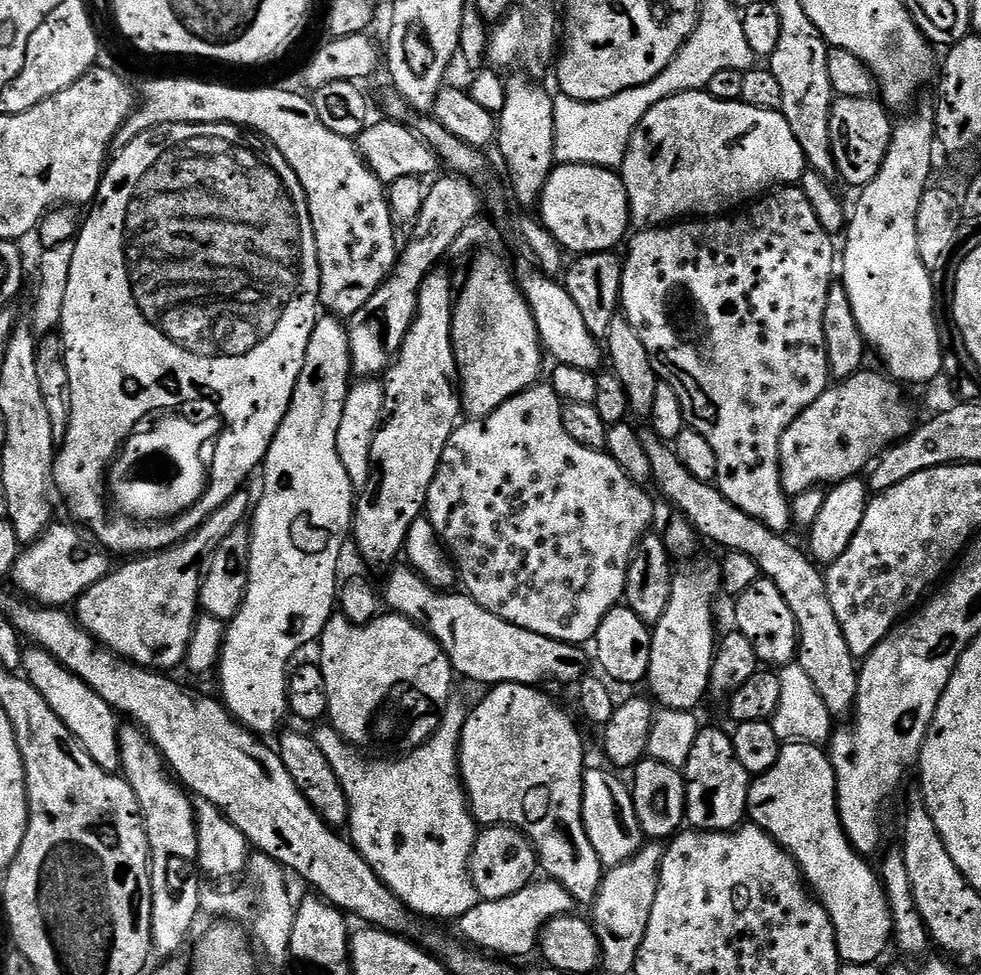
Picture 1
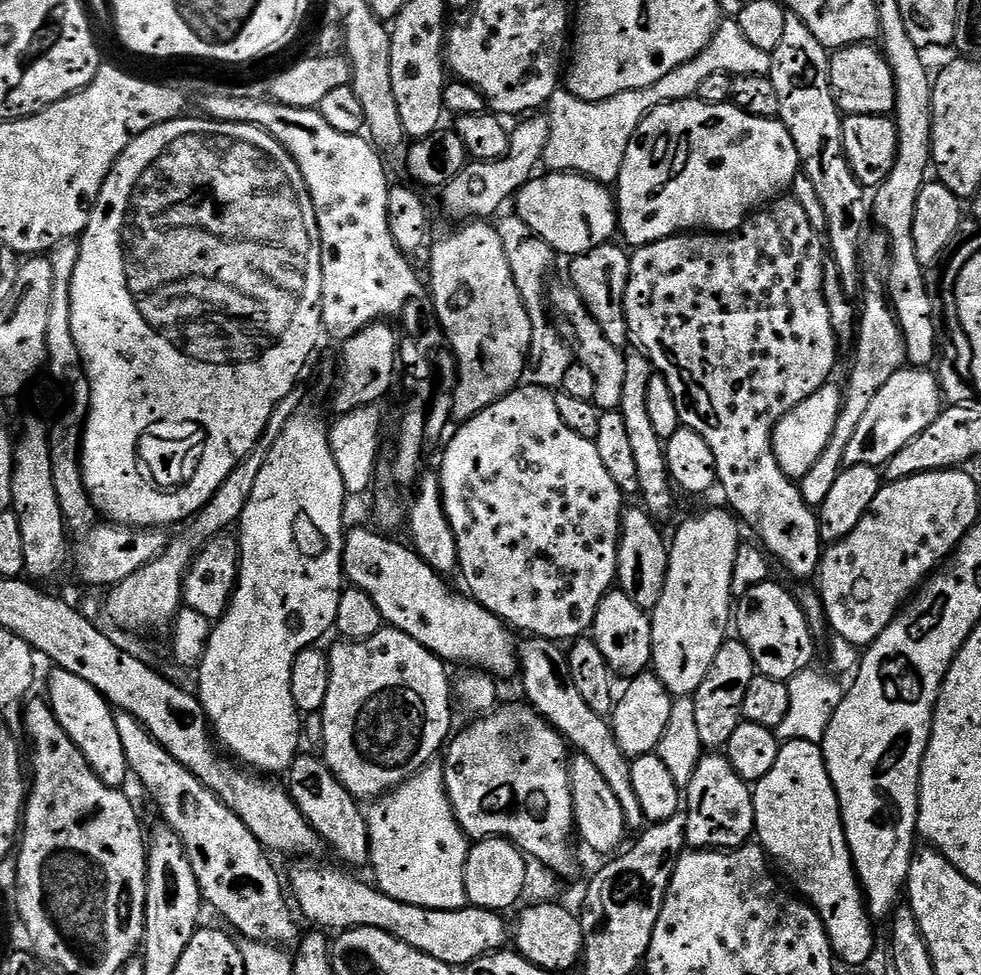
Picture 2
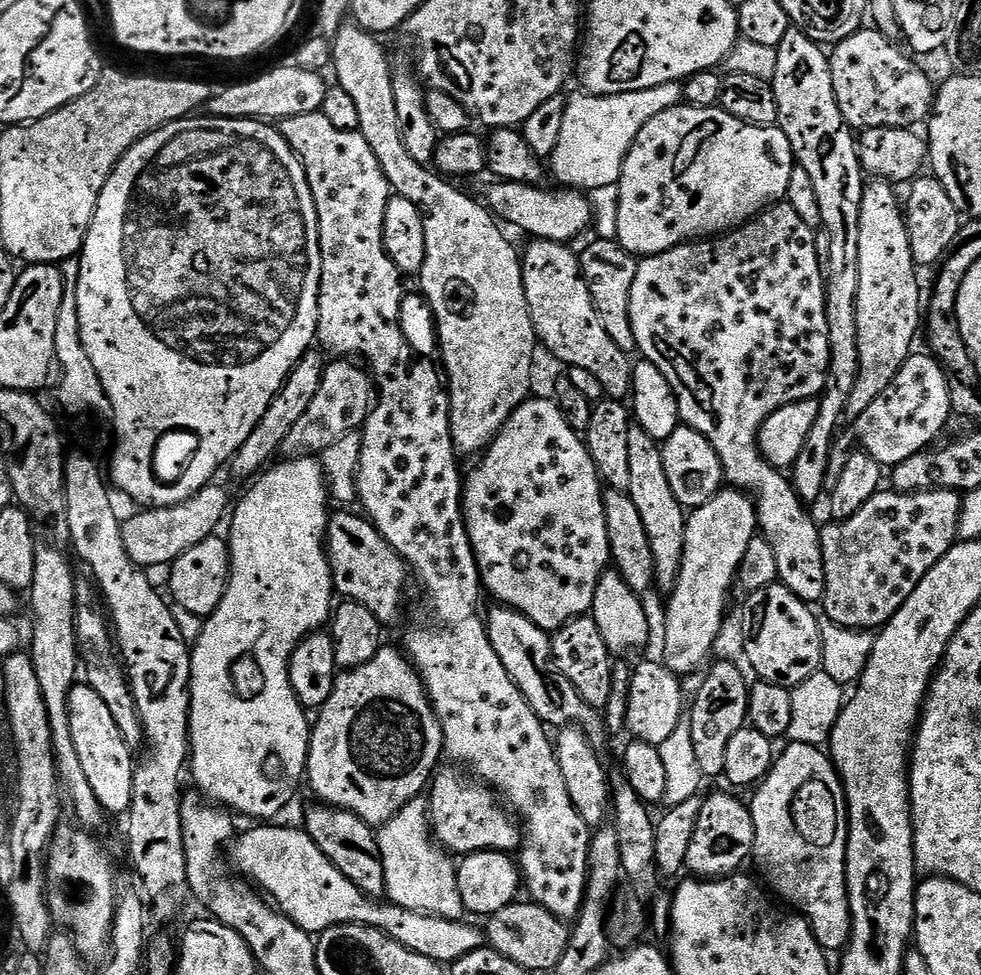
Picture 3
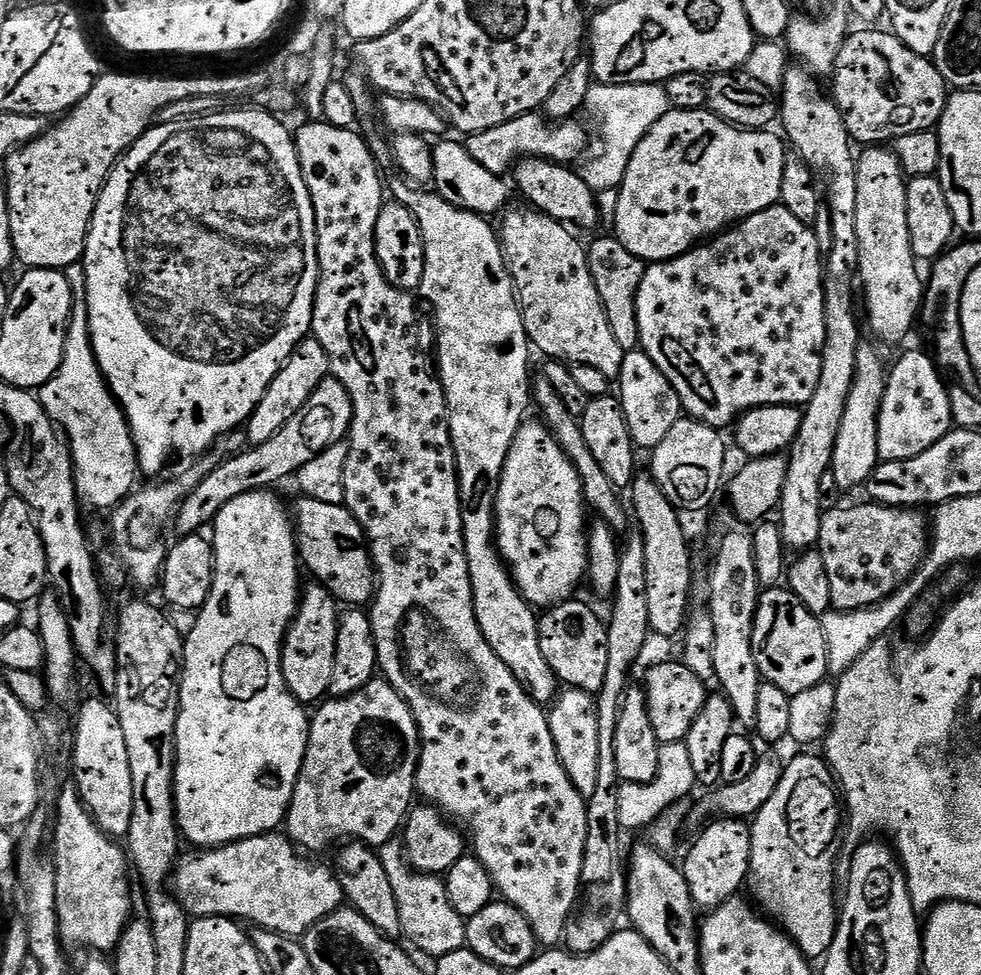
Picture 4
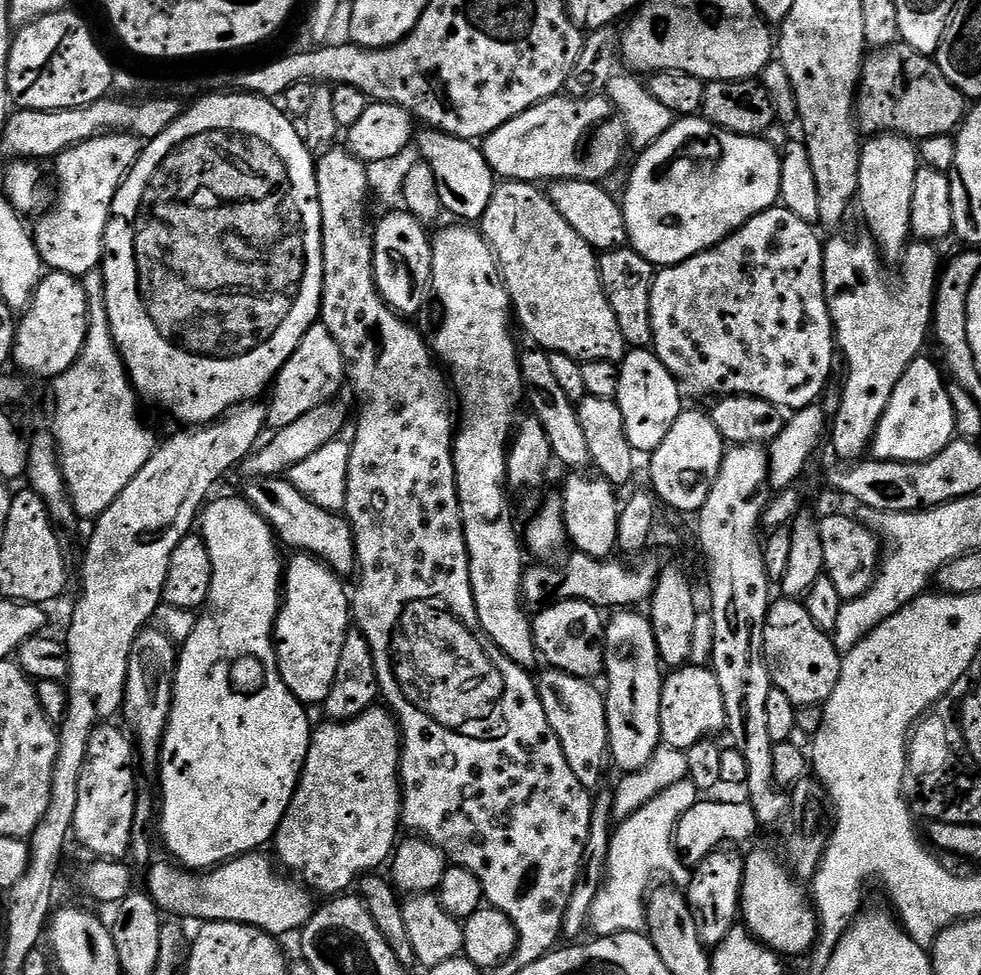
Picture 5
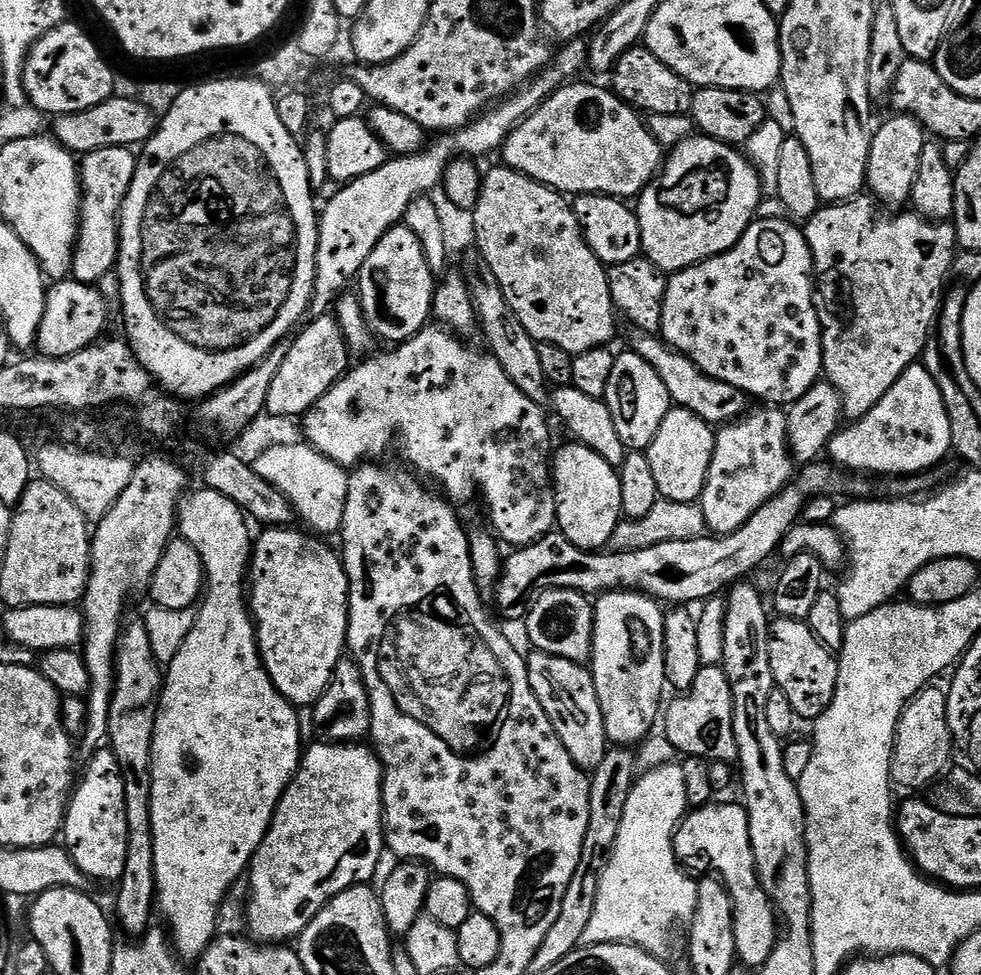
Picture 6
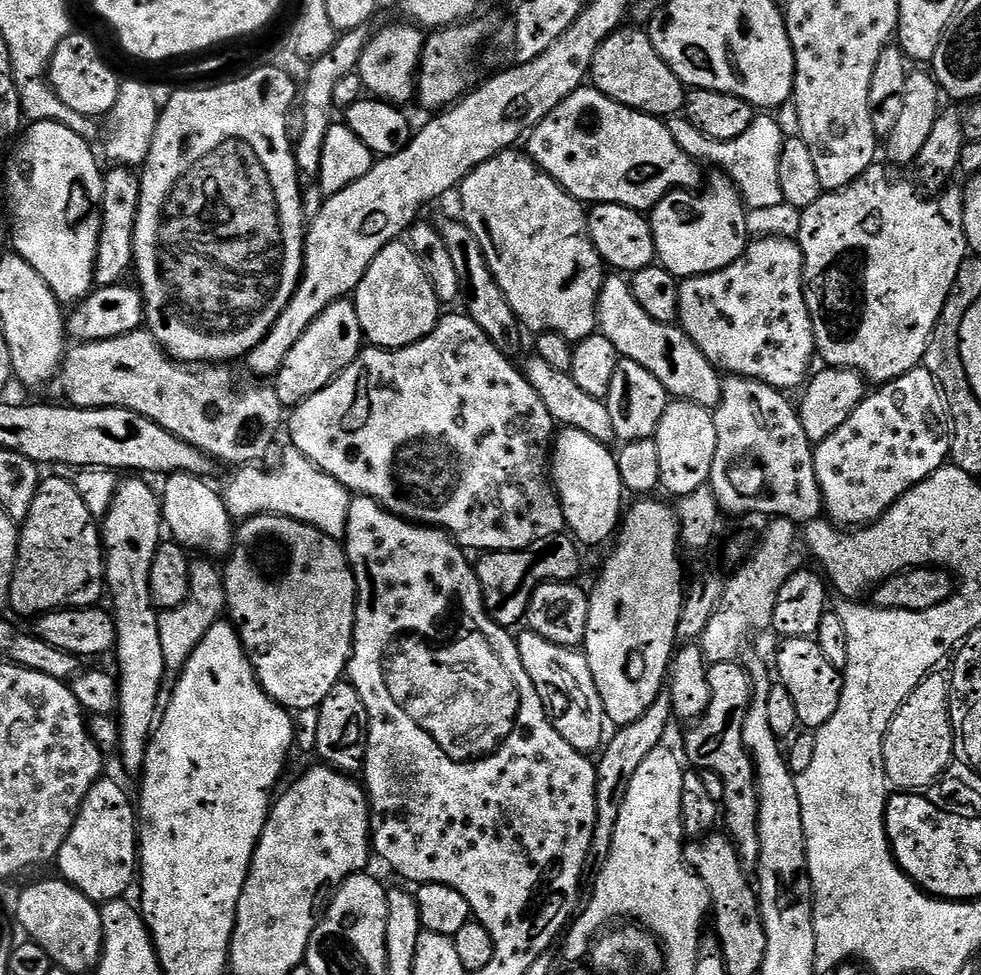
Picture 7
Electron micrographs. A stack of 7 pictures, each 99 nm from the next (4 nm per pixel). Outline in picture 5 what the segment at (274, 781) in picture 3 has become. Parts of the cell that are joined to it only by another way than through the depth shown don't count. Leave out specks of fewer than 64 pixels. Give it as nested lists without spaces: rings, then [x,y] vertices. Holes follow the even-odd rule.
[[[224,496],[221,500],[213,499],[203,509],[198,520],[198,532],[206,542],[206,550],[210,550],[210,566],[212,567],[212,581],[210,594],[206,598],[204,607],[199,609],[194,626],[194,634],[182,641],[176,661],[176,674],[172,682],[172,709],[168,714],[168,725],[164,731],[164,741],[160,747],[160,796],[158,792],[158,836],[164,839],[168,852],[177,865],[189,870],[207,870],[236,856],[244,856],[247,852],[263,849],[264,843],[275,837],[278,826],[290,806],[300,781],[300,772],[306,762],[308,747],[312,741],[314,724],[308,721],[309,709],[301,704],[282,682],[280,667],[276,661],[276,645],[274,633],[276,630],[276,616],[280,612],[282,599],[282,560],[275,532],[270,525],[253,510],[248,501],[236,496]]]

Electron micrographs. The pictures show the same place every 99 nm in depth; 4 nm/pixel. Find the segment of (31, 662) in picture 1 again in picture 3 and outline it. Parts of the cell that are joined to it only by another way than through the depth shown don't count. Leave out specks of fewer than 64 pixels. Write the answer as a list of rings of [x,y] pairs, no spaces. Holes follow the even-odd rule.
[[[78,682],[70,690],[68,699],[70,710],[70,734],[74,734],[74,750],[78,750],[78,759],[82,762],[82,771],[86,773],[86,782],[94,789],[94,795],[103,806],[105,813],[127,813],[132,805],[134,794],[134,774],[136,764],[132,756],[133,749],[126,746],[122,730],[118,730],[113,715],[106,702],[86,682]]]

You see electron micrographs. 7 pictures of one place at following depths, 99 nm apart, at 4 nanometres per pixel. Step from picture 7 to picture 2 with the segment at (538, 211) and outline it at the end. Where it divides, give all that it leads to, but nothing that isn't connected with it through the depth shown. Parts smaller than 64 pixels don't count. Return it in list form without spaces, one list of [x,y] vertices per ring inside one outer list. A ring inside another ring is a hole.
[[[564,282],[564,284],[556,284],[556,285],[554,285],[554,283],[553,283],[551,285],[550,291],[547,293],[546,300],[547,300],[547,303],[549,305],[551,305],[552,308],[553,308],[553,306],[556,307],[556,312],[558,315],[565,316],[565,318],[568,319],[568,328],[570,331],[572,331],[572,340],[573,341],[571,340],[571,343],[574,345],[575,359],[582,366],[586,366],[586,370],[590,370],[590,374],[594,374],[594,403],[595,403],[596,407],[599,408],[601,412],[617,411],[617,409],[619,409],[619,407],[620,407],[620,403],[622,402],[622,389],[626,382],[626,362],[624,361],[625,353],[623,351],[621,351],[621,349],[615,348],[615,346],[613,346],[612,343],[609,342],[608,339],[606,338],[606,334],[602,334],[602,326],[598,326],[598,322],[594,322],[594,318],[586,310],[586,306],[582,302],[582,298],[578,294],[578,290],[576,288],[573,288],[571,283]]]

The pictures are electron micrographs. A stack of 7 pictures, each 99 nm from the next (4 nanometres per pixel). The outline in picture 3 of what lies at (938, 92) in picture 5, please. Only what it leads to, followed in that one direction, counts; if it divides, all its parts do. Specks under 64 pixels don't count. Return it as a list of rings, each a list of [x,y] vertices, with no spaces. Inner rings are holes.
[[[864,26],[859,32],[850,34],[844,40],[839,40],[831,49],[828,61],[834,82],[834,98],[838,102],[838,110],[842,110],[842,118],[849,128],[853,130],[912,128],[923,125],[931,117],[934,84],[932,88],[931,78],[914,61],[908,60],[909,53],[903,47],[900,49],[896,43],[897,41],[893,37],[883,36],[882,33],[876,31],[875,27]]]

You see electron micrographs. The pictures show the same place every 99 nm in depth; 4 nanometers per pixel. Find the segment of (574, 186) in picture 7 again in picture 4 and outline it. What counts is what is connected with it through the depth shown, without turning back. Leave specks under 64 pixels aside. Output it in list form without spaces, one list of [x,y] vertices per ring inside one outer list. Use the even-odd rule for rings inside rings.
[[[527,112],[502,126],[471,133],[467,137],[466,147],[474,162],[482,162],[490,174],[499,176],[504,176],[507,168],[509,171],[517,160],[525,156],[541,156],[559,164],[571,165],[576,162],[572,160],[579,161],[585,155],[584,147],[588,144],[588,132],[578,121],[579,119],[573,118],[553,122],[536,112]]]

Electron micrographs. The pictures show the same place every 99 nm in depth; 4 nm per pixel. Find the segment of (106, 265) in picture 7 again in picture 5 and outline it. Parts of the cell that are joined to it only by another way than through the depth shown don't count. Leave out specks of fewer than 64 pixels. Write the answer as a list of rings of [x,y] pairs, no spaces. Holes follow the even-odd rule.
[[[110,132],[106,136],[90,138],[55,157],[54,199],[39,217],[41,220],[36,228],[34,224],[36,249],[45,269],[82,278],[101,267],[104,235],[112,213],[112,203],[120,183],[140,157],[141,147],[141,141],[127,132]]]

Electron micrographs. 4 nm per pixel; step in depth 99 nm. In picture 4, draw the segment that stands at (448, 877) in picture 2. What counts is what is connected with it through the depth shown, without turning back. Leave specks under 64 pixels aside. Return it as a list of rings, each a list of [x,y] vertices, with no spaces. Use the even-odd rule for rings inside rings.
[[[389,842],[378,853],[394,888],[403,939],[408,939],[418,951],[425,952],[431,958],[439,958],[465,947],[468,925],[465,917],[460,916],[450,902],[447,883],[439,875],[417,874],[413,871],[399,843]]]

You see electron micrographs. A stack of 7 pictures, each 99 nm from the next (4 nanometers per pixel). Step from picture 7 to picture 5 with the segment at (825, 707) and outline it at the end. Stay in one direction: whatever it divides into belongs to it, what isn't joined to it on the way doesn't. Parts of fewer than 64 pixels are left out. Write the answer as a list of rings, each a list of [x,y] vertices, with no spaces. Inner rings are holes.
[[[796,598],[773,599],[768,606],[764,627],[764,660],[768,664],[768,676],[773,685],[790,698],[797,709],[823,706],[838,686],[841,653],[836,651],[832,637],[814,626],[814,618]]]

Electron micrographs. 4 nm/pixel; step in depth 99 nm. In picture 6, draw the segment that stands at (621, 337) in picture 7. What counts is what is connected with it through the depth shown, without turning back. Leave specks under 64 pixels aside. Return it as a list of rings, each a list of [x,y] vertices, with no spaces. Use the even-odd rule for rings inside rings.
[[[640,334],[635,338],[637,340],[630,344],[631,351],[646,358],[646,362],[650,362],[650,366],[654,366],[654,370],[658,370],[658,378],[662,378],[662,383],[666,385],[666,390],[675,407],[690,410],[694,414],[698,414],[698,418],[702,418],[707,424],[713,426],[733,424],[735,420],[739,420],[749,411],[750,397],[746,393],[726,382],[718,382],[714,378],[702,374],[702,370],[698,370],[698,366],[694,366],[694,362],[690,362],[690,358],[667,347],[659,335]]]

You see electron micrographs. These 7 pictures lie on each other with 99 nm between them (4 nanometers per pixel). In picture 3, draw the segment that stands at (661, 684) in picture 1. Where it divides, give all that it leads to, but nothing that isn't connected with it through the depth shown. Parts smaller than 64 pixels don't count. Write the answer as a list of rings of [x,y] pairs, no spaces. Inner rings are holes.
[[[721,490],[710,502],[691,509],[680,577],[676,589],[667,597],[668,609],[664,612],[662,660],[677,676],[683,678],[703,669],[704,659],[713,655],[715,639],[730,608],[728,591],[732,584],[734,588],[746,546],[757,535],[756,505],[743,490]]]

